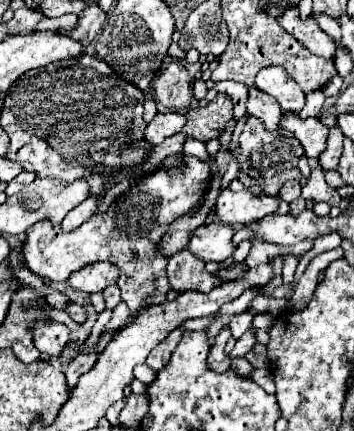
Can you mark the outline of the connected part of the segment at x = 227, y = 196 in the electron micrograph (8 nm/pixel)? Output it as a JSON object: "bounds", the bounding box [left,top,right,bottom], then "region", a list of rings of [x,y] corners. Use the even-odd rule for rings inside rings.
{"bounds":[216,187,278,225],"region":[[[226,187],[216,203],[216,219],[224,221],[224,225],[244,225],[274,213],[276,207],[278,197],[270,197],[265,193],[254,194],[247,189],[232,192]]]}

